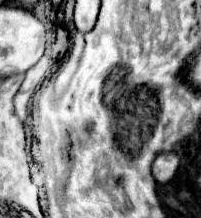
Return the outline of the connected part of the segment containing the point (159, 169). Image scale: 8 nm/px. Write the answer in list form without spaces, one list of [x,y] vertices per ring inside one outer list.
[[[159,154],[153,164],[153,176],[159,184],[169,184],[179,170],[179,156],[177,154]]]

